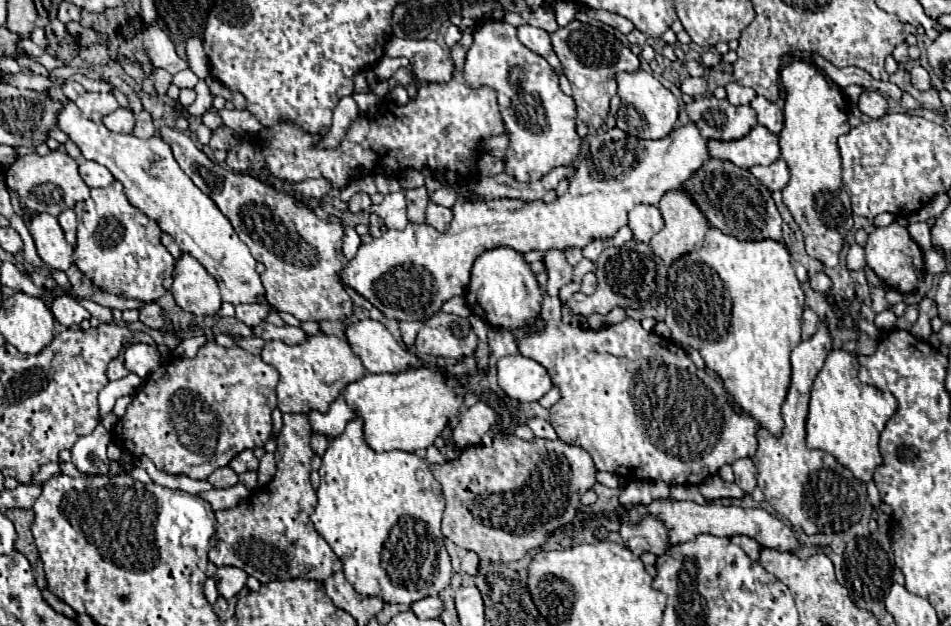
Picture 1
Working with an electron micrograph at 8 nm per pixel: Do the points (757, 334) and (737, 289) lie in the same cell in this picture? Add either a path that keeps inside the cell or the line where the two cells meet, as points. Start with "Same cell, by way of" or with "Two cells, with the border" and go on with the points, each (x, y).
Same cell, by way of (758, 330)

